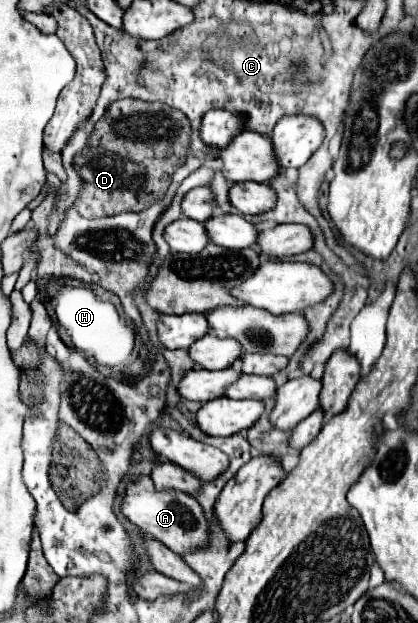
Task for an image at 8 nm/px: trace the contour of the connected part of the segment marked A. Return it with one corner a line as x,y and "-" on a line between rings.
140,477
132,485
128,485
122,503
122,513
146,535
152,535
178,555
186,555
190,551
198,551
208,545
210,529
200,503
194,497
188,497
186,493
176,493
172,489
158,491
150,477

